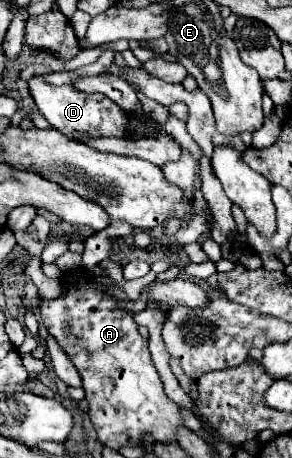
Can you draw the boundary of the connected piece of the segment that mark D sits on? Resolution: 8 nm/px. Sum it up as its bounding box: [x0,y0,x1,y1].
[29,76,137,138]

